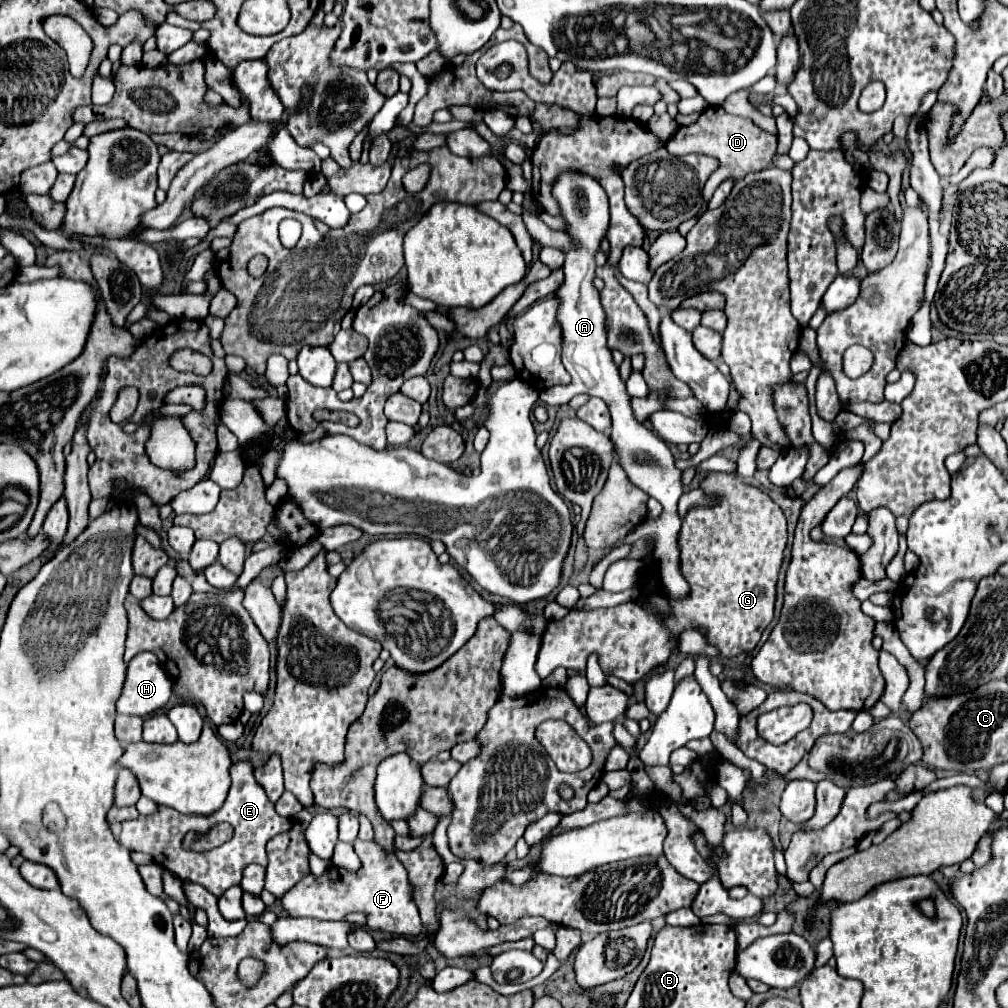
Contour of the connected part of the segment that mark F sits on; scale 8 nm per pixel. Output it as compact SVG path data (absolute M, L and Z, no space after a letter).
M355 841L355 851L361 859L361 869L357 873L347 873L341 867L331 867L327 869L321 877L303 877L293 889L289 889L283 897L281 897L281 905L283 909L291 915L291 917L313 917L313 919L331 919L331 921L339 921L343 919L347 913L365 913L367 915L367 925L371 929L381 929L387 935L417 935L421 931L421 919L419 919L419 911L417 905L413 903L411 895L409 895L409 883L407 883L407 871L405 867L389 853L383 853L381 847L373 841Z

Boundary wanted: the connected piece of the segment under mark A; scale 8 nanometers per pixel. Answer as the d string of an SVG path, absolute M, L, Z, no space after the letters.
M561 173L555 181L553 195L559 201L563 219L569 225L569 235L575 237L575 251L569 251L565 257L565 281L557 289L557 297L561 299L557 319L563 329L563 365L573 377L573 381L567 386L553 386L539 393L539 399L547 405L565 405L575 395L587 393L597 395L607 401L613 417L613 429L611 429L611 441L617 447L619 465L623 465L623 471L627 473L629 481L633 481L635 487L643 489L649 497L655 497L663 505L663 513L657 519L647 517L641 525L637 525L623 541L619 543L633 543L628 558L643 559L648 554L647 543L644 540L655 541L655 559L661 569L661 581L667 589L669 597L685 597L689 593L689 585L679 573L679 549L677 549L677 533L681 527L681 519L677 517L677 501L683 495L683 471L675 467L675 459L667 447L667 443L661 441L653 431L649 431L643 423L637 423L633 419L633 411L629 405L629 395L625 393L625 383L619 377L619 369L613 365L611 351L607 349L605 339L605 313L599 303L599 291L593 287L591 279L595 277L595 251L599 249L601 239L605 237L607 225L609 225L609 211L607 211L607 195L601 189L601 185L579 173Z

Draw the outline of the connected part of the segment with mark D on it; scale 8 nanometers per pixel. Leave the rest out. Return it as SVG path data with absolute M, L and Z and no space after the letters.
M707 107L693 125L679 127L677 133L665 143L665 149L671 155L701 153L701 155L715 157L719 161L719 167L715 169L715 173L711 173L711 177L705 183L703 197L707 201L713 195L713 191L719 187L719 183L725 181L727 177L741 179L751 171L765 169L771 163L771 157L777 151L777 145L775 145L775 135L759 129L751 119L729 115L721 107Z

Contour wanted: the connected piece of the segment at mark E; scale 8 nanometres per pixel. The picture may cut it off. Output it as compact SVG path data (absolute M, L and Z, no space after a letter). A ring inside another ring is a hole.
M241 761L233 765L233 781L229 787L229 795L217 813L213 813L211 817L187 817L187 815L175 813L175 809L157 805L157 811L151 813L149 817L139 815L137 819L123 821L119 843L129 851L149 853L157 865L163 865L167 871L175 873L181 881L199 883L215 897L221 897L221 893L225 893L231 885L239 885L241 871L245 865L251 865L251 863L257 863L263 867L267 865L267 857L265 857L267 841L277 833L287 831L289 827L291 827L291 821L275 813L273 803L267 799L263 789L255 783L253 767L247 761ZM223 821L231 823L235 829L235 835L231 841L207 853L191 853L181 849L181 839L185 833L189 831L205 833L207 829L213 829L217 823L223 823Z

